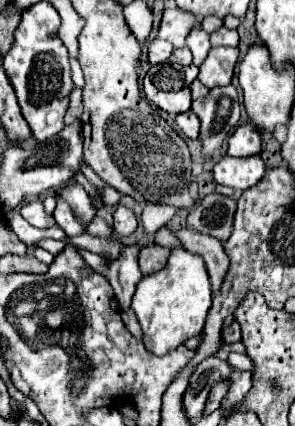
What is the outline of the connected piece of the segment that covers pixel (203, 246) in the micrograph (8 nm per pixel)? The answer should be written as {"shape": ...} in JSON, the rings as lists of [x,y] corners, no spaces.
{"shape":[[[180,229],[178,237],[180,237],[180,243],[188,251],[204,257],[206,267],[208,267],[208,275],[212,281],[212,289],[218,291],[224,277],[226,277],[226,271],[228,271],[228,255],[224,253],[224,245],[214,237],[196,233],[194,229]]]}

